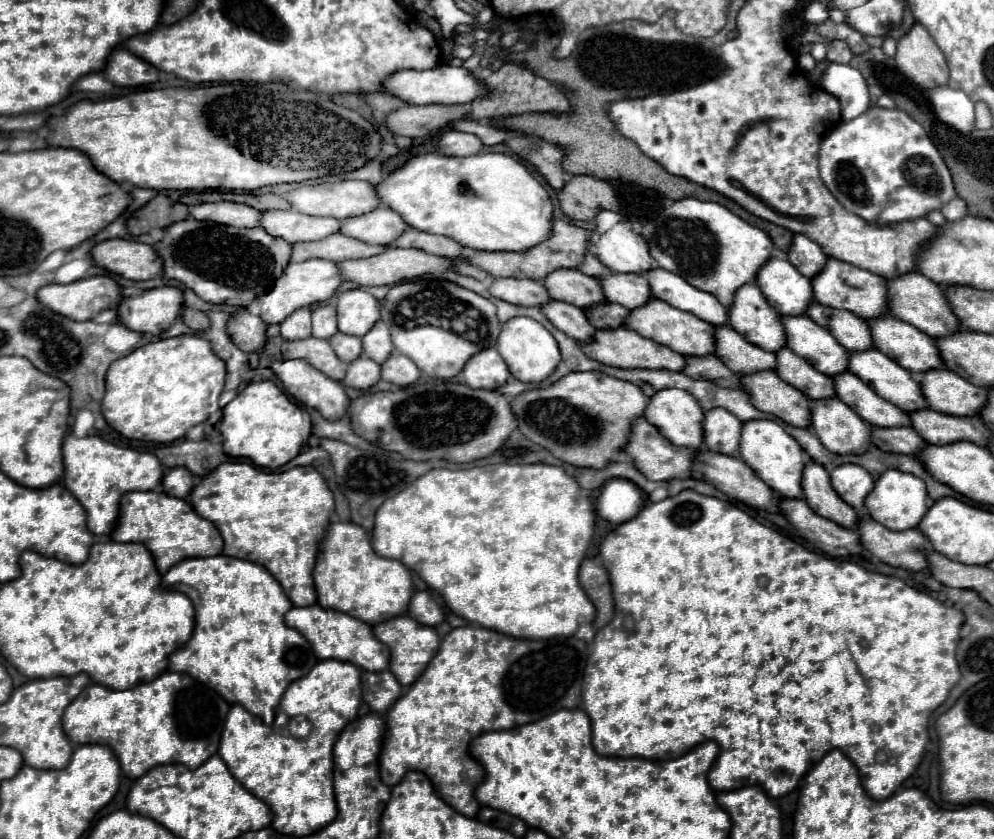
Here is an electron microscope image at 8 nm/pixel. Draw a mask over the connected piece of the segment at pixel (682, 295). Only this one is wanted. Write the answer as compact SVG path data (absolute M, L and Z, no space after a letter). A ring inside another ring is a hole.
M660 267L648 271L644 277L648 279L652 293L668 305L684 309L712 325L728 325L728 309L720 305L720 301L716 301L712 293L700 291L688 285L688 281L684 281L680 275Z

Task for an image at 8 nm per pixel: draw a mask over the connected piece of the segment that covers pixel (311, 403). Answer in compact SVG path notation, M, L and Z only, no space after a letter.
M294 359L294 361L284 361L284 363L274 363L272 371L280 377L284 389L294 395L296 401L304 403L306 407L318 409L322 413L324 419L328 421L336 421L336 417L346 417L348 415L348 405L350 405L350 397L344 391L344 385L340 381L334 381L330 377L324 377L324 373L320 373L318 369L314 369L312 365L308 365L306 361Z

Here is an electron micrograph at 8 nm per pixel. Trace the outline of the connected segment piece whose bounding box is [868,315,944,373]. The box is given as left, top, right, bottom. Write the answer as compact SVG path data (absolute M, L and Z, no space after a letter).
M892 315L868 321L868 325L872 329L872 337L874 337L876 349L882 351L884 355L888 355L890 359L894 359L904 369L908 369L912 373L926 373L928 369L944 367L944 365L940 365L940 357L936 357L936 345L932 345L932 337L922 333L914 325L908 325L908 323L892 317Z

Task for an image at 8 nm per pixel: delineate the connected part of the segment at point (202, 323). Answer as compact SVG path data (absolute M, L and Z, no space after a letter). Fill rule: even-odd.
M184 309L182 319L192 331L206 331L206 329L210 329L210 319L206 317L206 313L194 313L190 309Z

